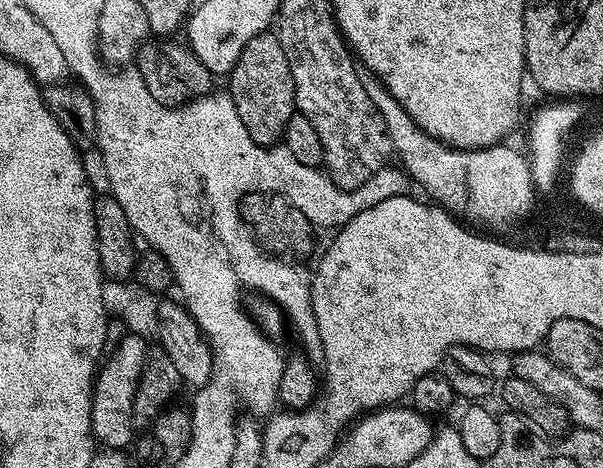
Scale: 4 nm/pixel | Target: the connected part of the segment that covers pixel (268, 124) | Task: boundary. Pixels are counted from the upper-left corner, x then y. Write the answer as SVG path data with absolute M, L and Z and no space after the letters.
M272 32L254 36L254 40L242 48L242 56L238 56L227 82L227 93L232 95L234 108L238 108L242 124L246 124L246 132L250 132L260 146L277 145L283 139L290 116L297 113L294 76L279 37Z

